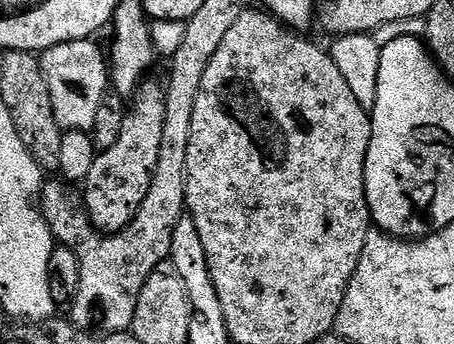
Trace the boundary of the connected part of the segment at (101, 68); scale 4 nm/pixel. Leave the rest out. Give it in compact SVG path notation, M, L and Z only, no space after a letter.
M96 39L72 40L59 46L51 46L40 53L39 59L43 78L47 78L47 90L51 90L51 106L55 110L55 122L63 130L92 133L95 126L95 114L99 111L99 102L111 88L111 73L106 53L101 53Z

